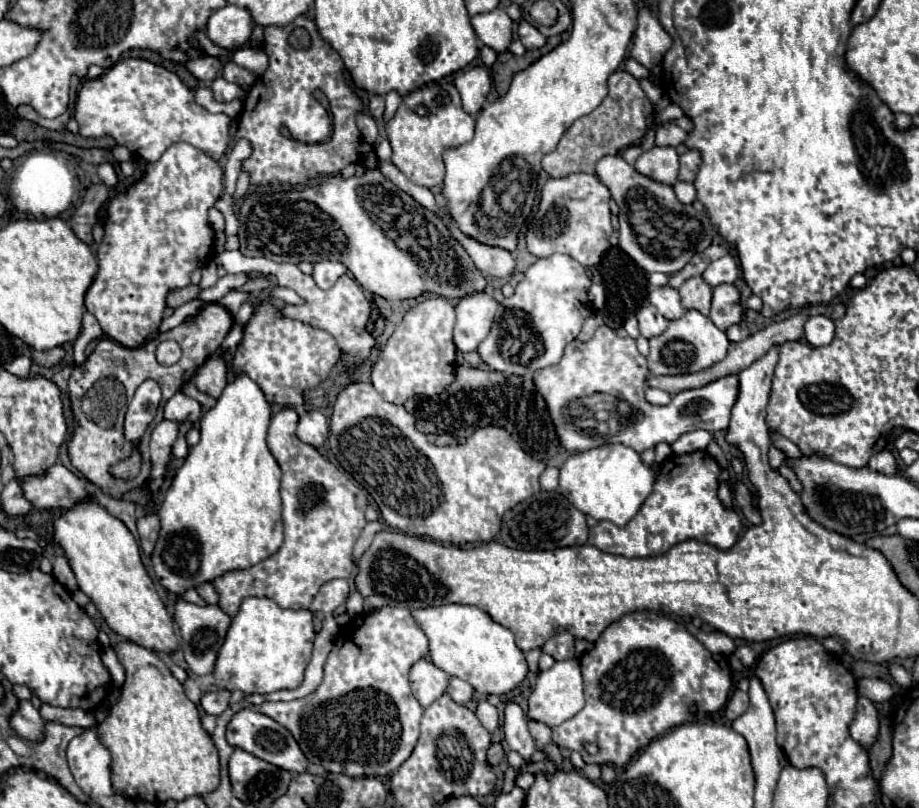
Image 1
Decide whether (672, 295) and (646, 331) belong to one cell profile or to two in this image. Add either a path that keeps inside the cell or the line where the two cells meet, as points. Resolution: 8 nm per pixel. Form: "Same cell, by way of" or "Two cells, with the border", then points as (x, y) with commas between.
Two cells, with the border (648, 302), (652, 303), (660, 311), (660, 314), (662, 314), (662, 316), (665, 316), (669, 321)

